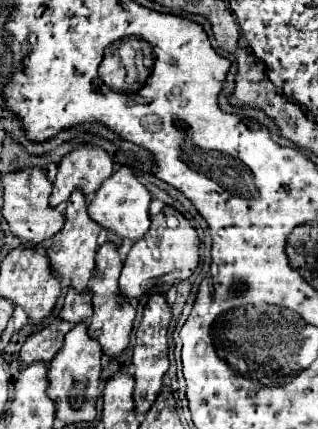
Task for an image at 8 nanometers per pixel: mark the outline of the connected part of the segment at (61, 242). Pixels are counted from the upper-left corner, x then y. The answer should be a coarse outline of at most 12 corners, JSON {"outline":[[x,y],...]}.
{"outline":[[74,191],[46,255],[58,279],[84,293],[102,227]]}

